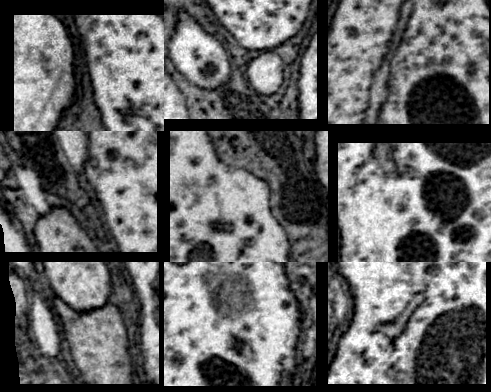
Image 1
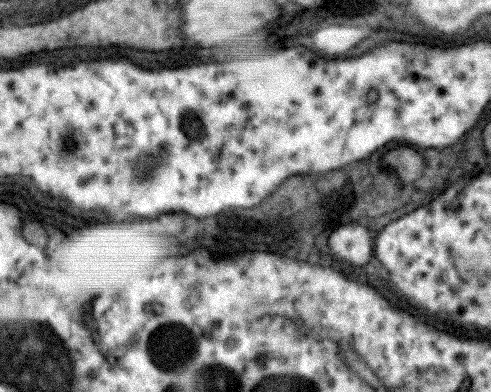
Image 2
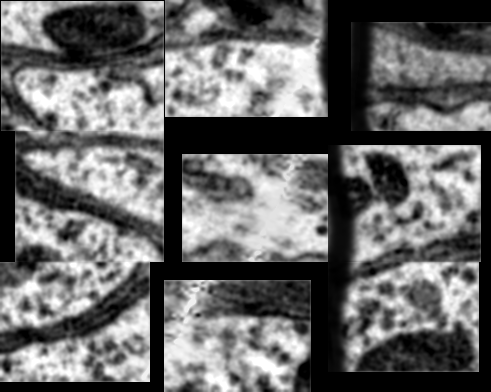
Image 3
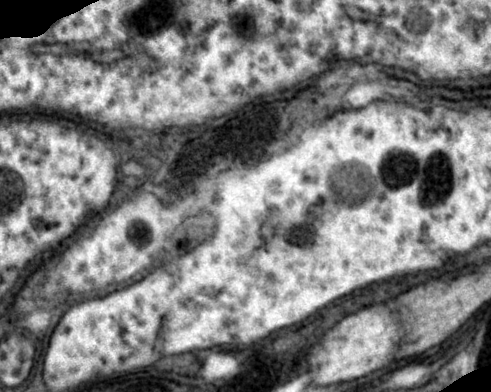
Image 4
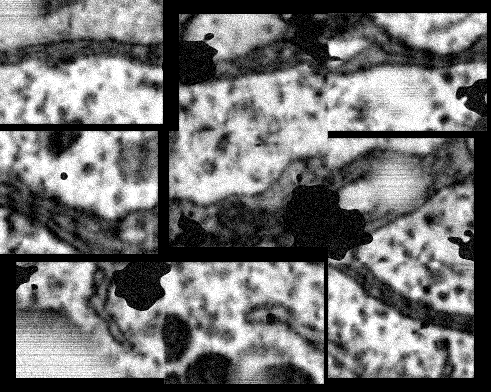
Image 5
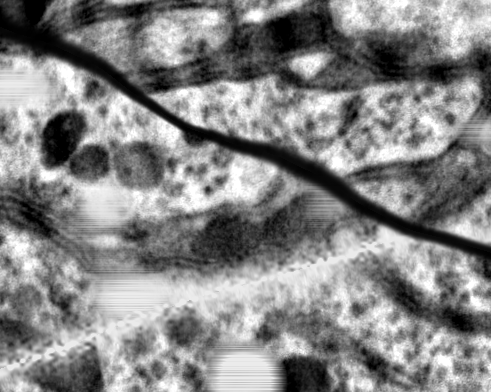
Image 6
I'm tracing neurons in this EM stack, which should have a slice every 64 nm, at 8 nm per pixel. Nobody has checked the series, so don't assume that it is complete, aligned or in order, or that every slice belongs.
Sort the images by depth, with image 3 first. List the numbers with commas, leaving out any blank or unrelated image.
3, 4, 6, 1, 5, 2

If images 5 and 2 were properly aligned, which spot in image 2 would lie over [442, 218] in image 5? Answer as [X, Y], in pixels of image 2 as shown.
[459, 211]

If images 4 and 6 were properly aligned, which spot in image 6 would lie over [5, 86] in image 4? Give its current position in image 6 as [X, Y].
[456, 357]

